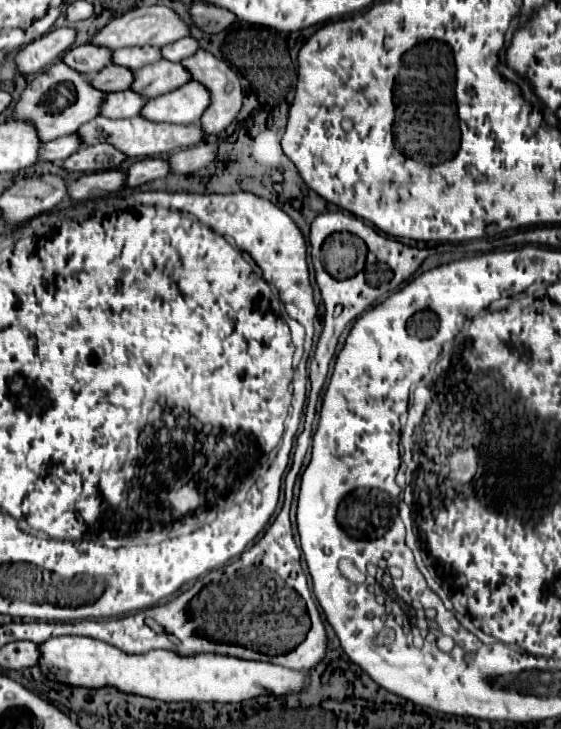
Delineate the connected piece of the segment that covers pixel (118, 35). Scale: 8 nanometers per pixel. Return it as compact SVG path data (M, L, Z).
M141 6L137 10L129 10L123 16L111 20L105 28L101 28L101 32L95 34L95 38L91 40L97 46L107 46L111 50L117 48L125 48L125 46L167 46L171 42L177 42L179 38L189 36L189 26L181 20L181 16L167 8L167 6Z

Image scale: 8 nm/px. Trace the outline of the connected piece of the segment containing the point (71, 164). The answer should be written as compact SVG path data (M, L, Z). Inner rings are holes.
M99 142L93 146L81 146L75 154L71 154L63 168L69 172L103 172L117 168L125 160L125 154L117 150L113 144Z

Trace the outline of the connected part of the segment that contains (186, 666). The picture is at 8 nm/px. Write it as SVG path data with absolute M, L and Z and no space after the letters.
M61 636L41 644L41 670L47 678L69 686L115 686L121 692L141 694L165 702L243 702L261 694L283 696L305 686L305 674L271 662L243 660L223 654L181 656L173 650L125 654L117 646L85 636Z

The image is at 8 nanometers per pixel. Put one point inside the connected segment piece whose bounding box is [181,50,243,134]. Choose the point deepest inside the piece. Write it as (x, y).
(222, 79)

